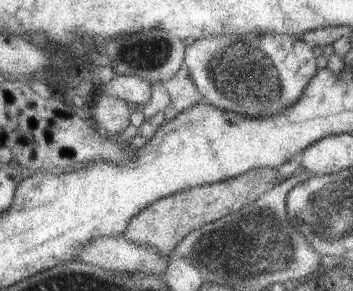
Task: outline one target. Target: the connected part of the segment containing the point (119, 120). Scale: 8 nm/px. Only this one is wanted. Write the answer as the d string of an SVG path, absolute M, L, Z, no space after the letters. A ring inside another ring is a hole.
M105 95L92 122L97 128L105 129L110 135L121 135L133 124L131 115L137 109L137 106L125 100Z

